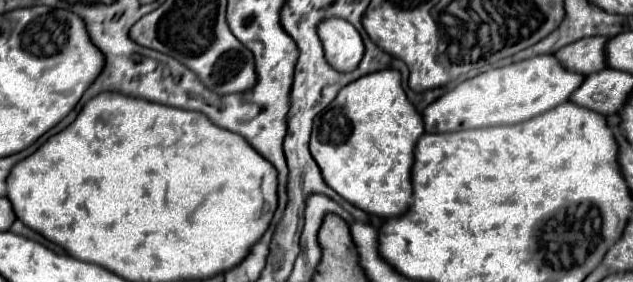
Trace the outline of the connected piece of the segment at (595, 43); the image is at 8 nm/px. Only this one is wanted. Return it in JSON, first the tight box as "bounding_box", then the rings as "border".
{"bounding_box":[555,36,609,76],"border":[[[599,36],[583,38],[579,42],[563,46],[563,50],[555,52],[555,56],[567,70],[589,76],[593,72],[607,68],[607,58],[605,58],[607,42],[609,38],[599,38]]]}

